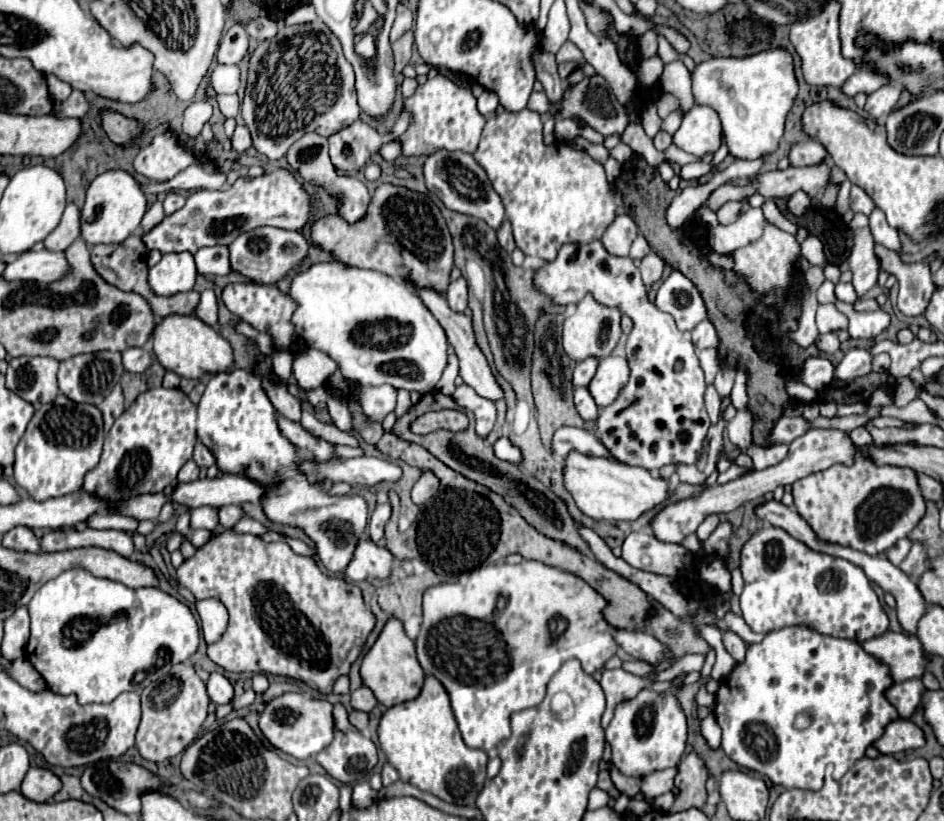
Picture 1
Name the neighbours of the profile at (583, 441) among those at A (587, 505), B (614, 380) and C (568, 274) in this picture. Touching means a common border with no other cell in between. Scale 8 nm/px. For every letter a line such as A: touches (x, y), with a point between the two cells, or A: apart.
A: touches (591, 456)
B: apart
C: touches (607, 447)

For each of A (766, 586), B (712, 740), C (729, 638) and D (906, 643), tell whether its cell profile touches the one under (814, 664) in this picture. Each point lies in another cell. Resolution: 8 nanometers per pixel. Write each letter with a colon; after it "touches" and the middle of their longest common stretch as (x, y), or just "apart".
A: touches (814, 631)
B: touches (720, 728)
C: touches (745, 656)
D: touches (876, 659)

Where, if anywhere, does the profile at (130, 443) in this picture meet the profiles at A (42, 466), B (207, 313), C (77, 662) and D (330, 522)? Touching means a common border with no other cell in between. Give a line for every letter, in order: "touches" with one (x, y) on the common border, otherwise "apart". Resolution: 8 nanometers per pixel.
A: touches (96, 464)
B: apart
C: apart
D: touches (195, 424)

